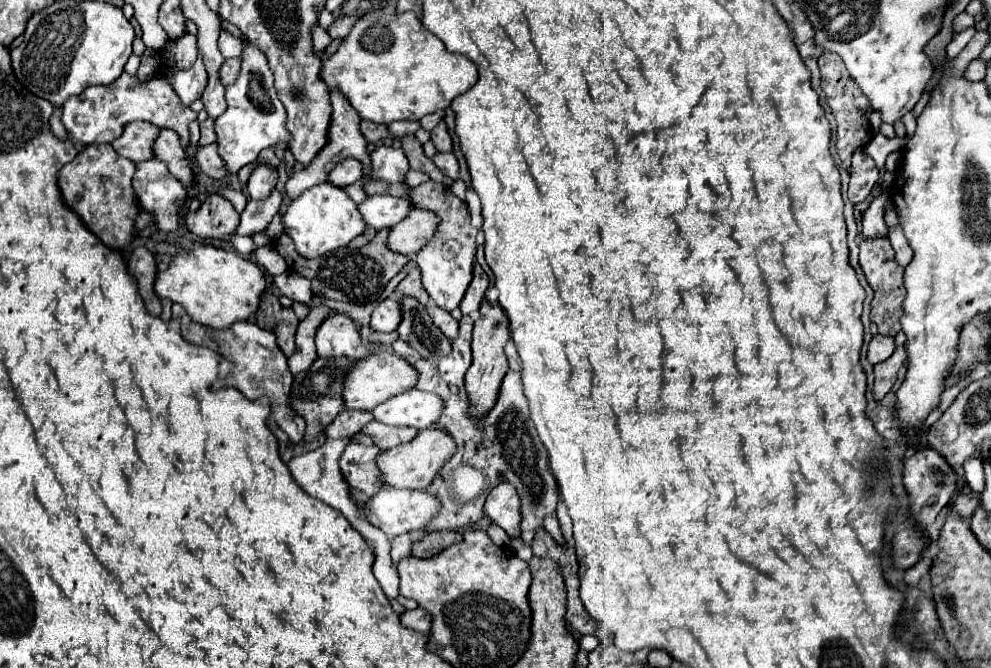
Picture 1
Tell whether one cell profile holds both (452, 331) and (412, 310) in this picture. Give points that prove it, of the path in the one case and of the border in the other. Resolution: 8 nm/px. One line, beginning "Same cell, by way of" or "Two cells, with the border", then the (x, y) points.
Two cells, with the border (425, 306), (427, 314), (430, 315), (430, 317), (432, 318), (434, 325), (438, 327), (438, 329), (442, 331), (442, 333), (451, 342)

